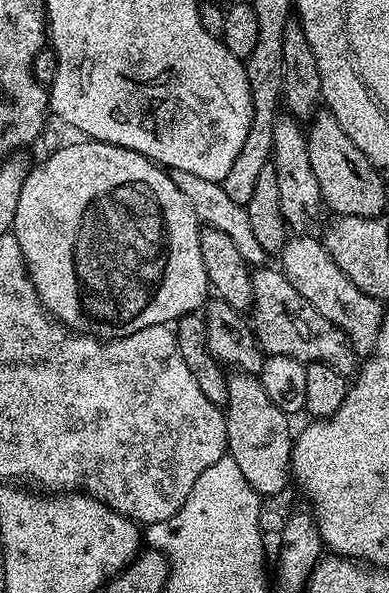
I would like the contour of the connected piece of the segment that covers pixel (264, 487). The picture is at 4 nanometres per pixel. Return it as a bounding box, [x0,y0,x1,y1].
[224,371,292,497]

